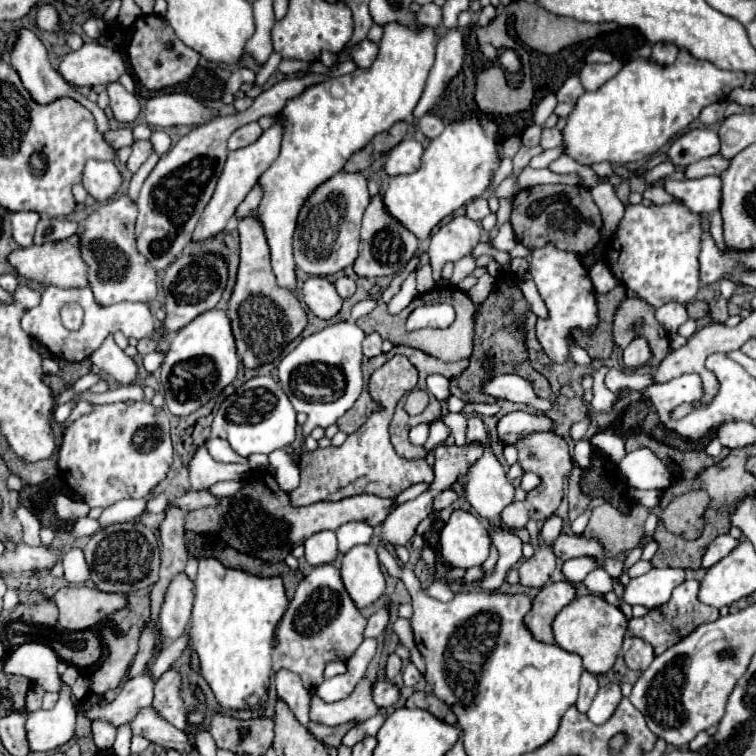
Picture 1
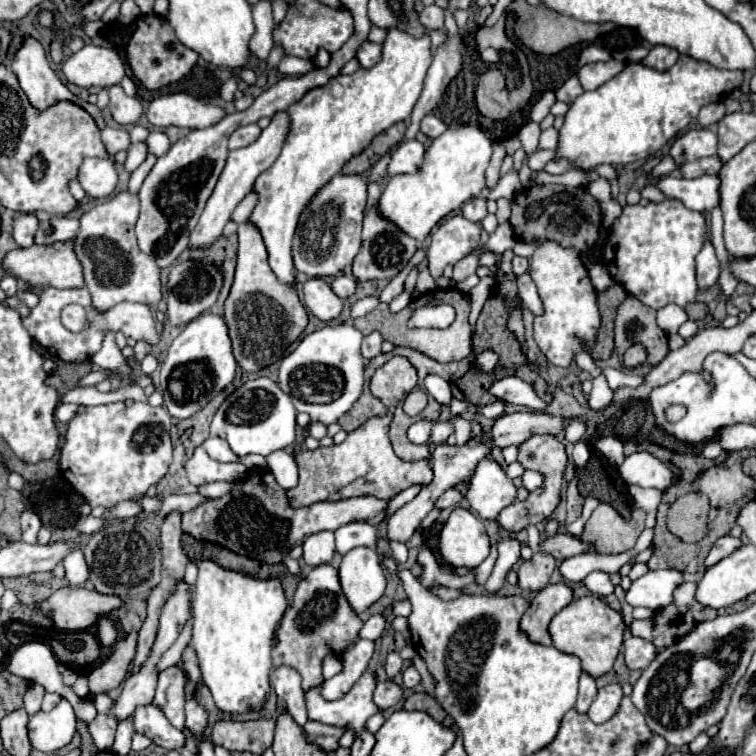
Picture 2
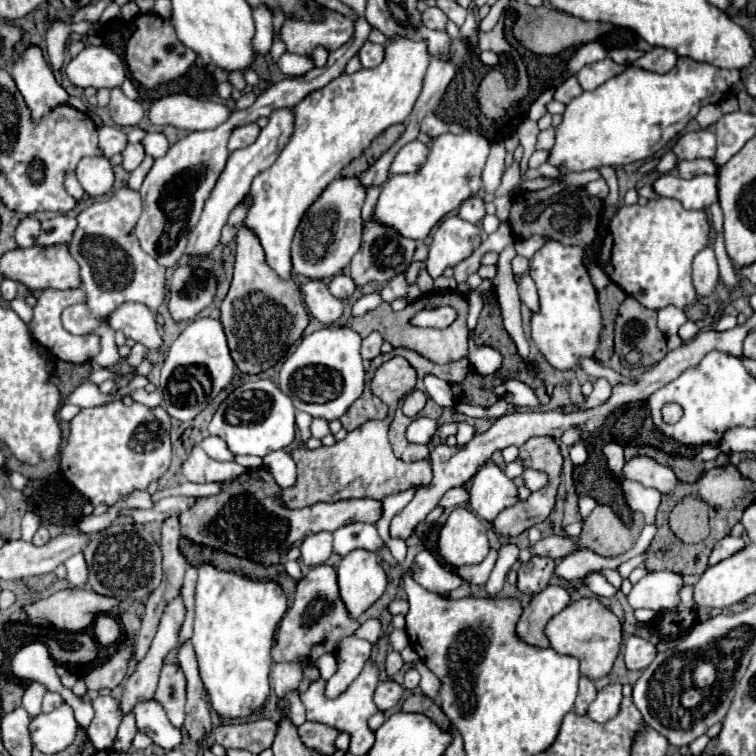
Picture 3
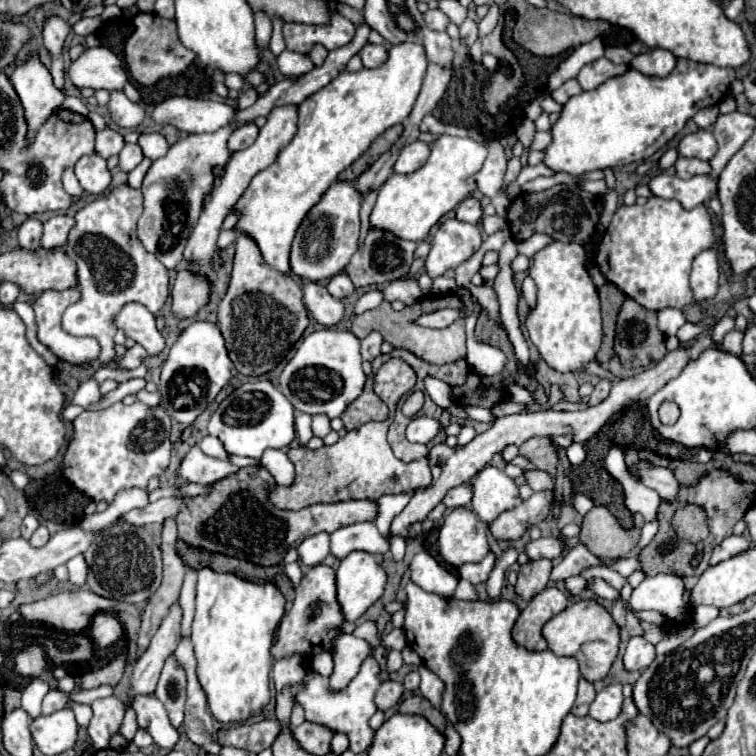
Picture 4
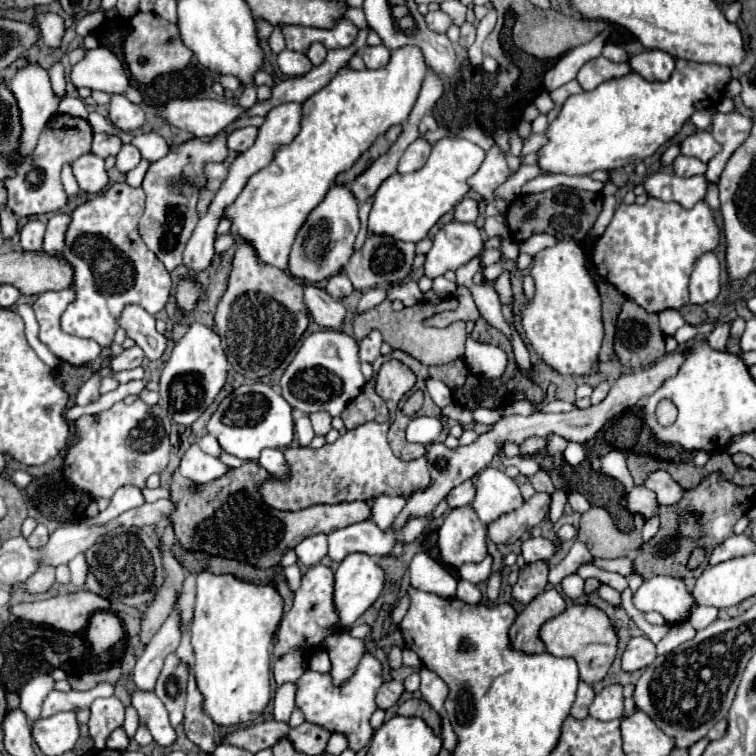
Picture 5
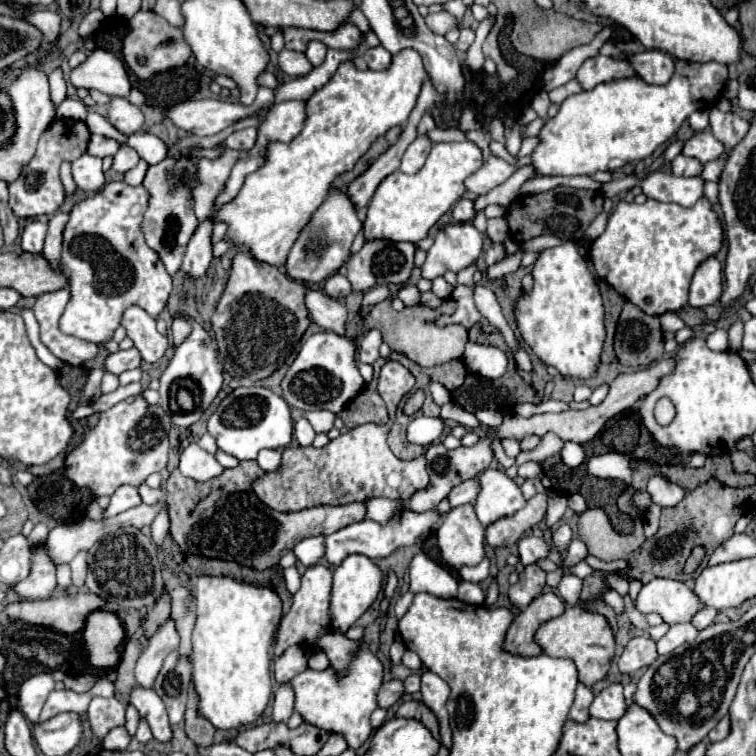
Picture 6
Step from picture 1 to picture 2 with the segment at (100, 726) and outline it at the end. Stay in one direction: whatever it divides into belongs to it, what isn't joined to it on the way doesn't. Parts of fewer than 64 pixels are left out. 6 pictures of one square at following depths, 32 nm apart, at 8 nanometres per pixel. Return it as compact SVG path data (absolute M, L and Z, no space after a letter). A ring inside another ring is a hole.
M98 694L94 698L94 706L98 710L96 718L90 722L88 732L96 744L98 750L110 750L114 744L114 736L116 736L116 726L118 722L116 718L108 716L108 710L112 708L114 701L107 694ZM108 700L108 704L104 704Z

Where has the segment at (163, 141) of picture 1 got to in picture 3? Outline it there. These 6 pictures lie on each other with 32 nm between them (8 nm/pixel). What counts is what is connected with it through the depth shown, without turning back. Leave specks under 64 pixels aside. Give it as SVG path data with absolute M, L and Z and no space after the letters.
M160 132L146 134L146 136L142 138L142 146L144 146L144 152L146 152L148 156L152 156L152 158L160 158L160 156L164 156L164 154L168 152L168 148L170 148L166 136L160 134Z

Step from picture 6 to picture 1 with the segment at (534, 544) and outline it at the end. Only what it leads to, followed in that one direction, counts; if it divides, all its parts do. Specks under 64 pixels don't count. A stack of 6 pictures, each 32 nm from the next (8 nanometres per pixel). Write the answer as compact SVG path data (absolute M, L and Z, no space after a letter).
M560 534L552 542L552 552L560 560L570 560L578 556L594 556L594 558L604 558L604 550L596 540L588 540L584 536L574 536L574 534Z

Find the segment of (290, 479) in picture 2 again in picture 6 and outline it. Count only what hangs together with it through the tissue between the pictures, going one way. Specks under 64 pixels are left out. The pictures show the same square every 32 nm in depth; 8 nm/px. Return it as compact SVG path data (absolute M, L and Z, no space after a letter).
M260 450L256 462L258 462L258 466L260 466L262 470L274 472L274 470L280 466L280 456L282 456L280 450Z

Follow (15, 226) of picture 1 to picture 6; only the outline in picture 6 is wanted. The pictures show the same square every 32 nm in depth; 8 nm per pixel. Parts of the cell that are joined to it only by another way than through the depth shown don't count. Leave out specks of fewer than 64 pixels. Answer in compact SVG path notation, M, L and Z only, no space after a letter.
M32 220L26 228L24 228L24 232L22 232L22 236L20 236L20 240L22 240L22 250L24 252L30 252L30 254L40 254L42 252L42 246L44 246L44 238L46 238L46 224L44 222L40 222L40 220Z

